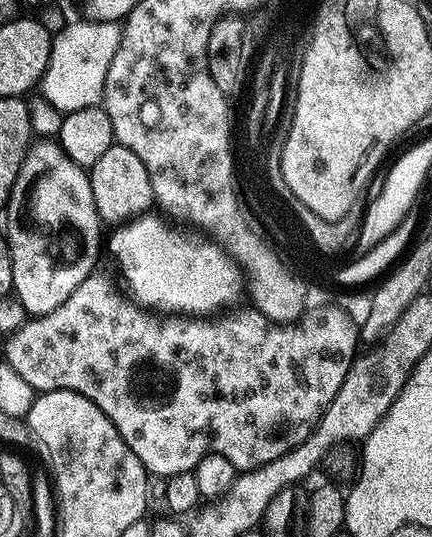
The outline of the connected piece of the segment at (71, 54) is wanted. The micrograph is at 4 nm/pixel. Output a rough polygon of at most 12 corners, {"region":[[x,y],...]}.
{"region":[[83,17],[52,37],[38,91],[59,113],[98,107],[124,32]]}

